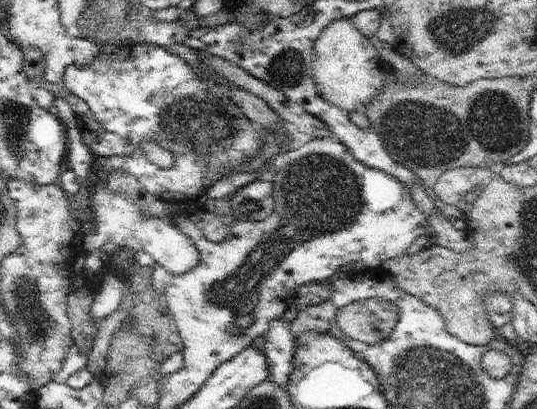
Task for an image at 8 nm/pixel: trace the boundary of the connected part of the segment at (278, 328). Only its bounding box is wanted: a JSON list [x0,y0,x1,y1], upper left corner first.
[263,318,295,390]

